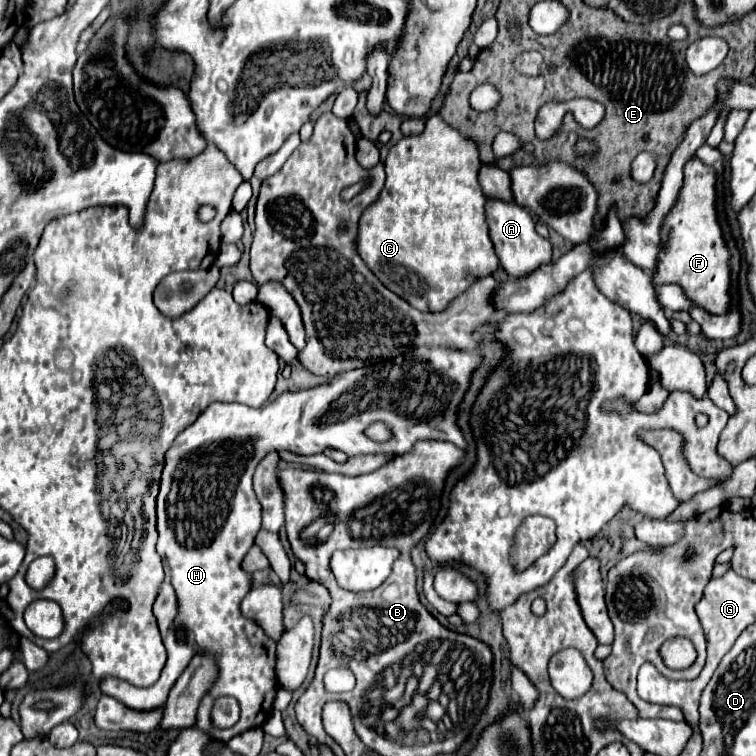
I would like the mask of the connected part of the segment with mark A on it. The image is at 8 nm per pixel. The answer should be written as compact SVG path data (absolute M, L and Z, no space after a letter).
M499 199L487 201L487 223L489 223L491 241L495 245L499 259L501 259L501 267L513 279L521 279L523 275L529 275L537 267L551 263L553 247L551 247L549 239L539 237L539 233L535 231L535 221L517 203L505 203L505 201L499 201Z

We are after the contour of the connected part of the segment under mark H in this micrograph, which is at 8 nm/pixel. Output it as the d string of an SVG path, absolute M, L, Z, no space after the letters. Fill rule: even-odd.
M417 347L415 351L395 357L393 361L379 363L379 367L361 367L345 371L335 375L335 379L331 379L329 383L323 383L313 389L285 391L273 403L263 405L259 409L251 409L241 403L213 403L211 407L207 407L199 415L199 419L191 423L191 427L185 427L177 435L173 447L165 453L165 467L157 495L157 553L163 557L163 563L171 573L171 585L179 599L177 619L173 621L173 627L165 637L165 647L169 655L167 663L161 671L159 681L147 689L139 689L127 681L107 677L99 683L101 691L137 711L151 711L155 707L163 707L163 703L167 701L167 693L171 691L183 669L189 665L195 651L199 651L199 647L205 647L207 651L219 655L219 677L213 689L203 697L199 705L197 727L221 743L227 743L231 737L247 729L261 727L271 717L273 699L277 693L275 641L271 641L257 623L245 619L239 611L241 599L249 593L249 575L241 569L241 561L253 547L253 541L261 529L261 503L253 491L253 471L257 463L267 453L271 453L271 449L287 449L299 455L323 453L329 447L339 449L349 457L363 453L403 455L411 451L417 441L423 439L449 441L461 449L467 449L465 435L457 425L457 413L471 385L471 375L481 365L481 361L481 355L473 355L461 349ZM375 421L383 421L391 429L391 439L387 443L373 441L365 435L365 429ZM219 697L235 697L239 701L241 719L231 729L219 729L209 721L213 703Z

